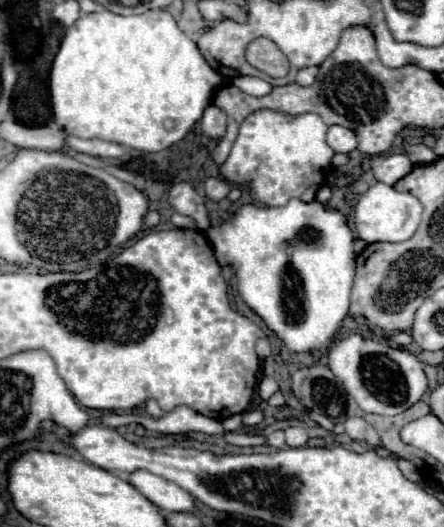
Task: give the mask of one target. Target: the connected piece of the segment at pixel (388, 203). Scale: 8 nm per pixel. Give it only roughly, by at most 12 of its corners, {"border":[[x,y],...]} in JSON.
{"border":[[377,182],[355,206],[367,244],[405,242],[421,202]]}

